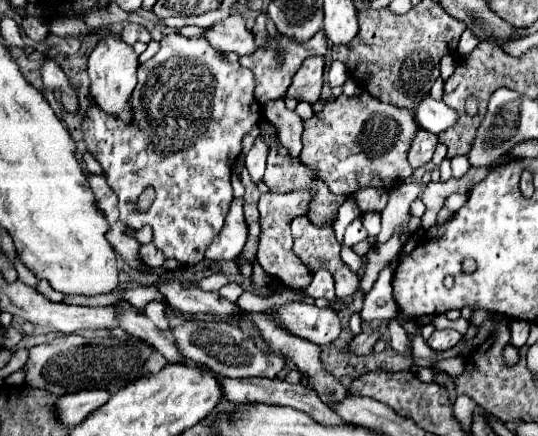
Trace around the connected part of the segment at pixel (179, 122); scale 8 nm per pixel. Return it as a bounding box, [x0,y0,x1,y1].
[82,32,262,266]

